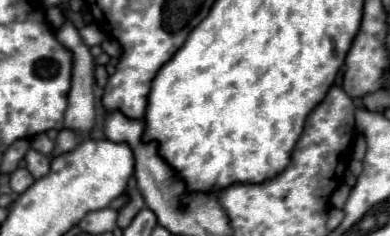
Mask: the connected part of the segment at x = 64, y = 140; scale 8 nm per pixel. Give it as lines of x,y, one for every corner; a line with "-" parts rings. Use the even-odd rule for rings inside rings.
63,128
63,130
59,132
59,136
57,136
57,146
55,146
55,150
53,150
53,156
63,154
63,152
71,152
75,146
77,146
77,134
75,134
73,130

